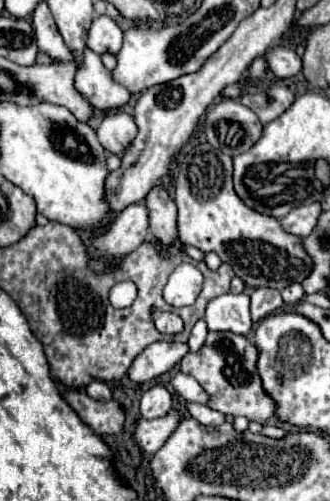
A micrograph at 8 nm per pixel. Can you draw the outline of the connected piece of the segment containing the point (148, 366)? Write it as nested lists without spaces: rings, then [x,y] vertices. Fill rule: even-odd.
[[[157,341],[153,345],[149,345],[141,355],[135,357],[127,375],[135,383],[151,381],[151,379],[167,373],[173,365],[177,365],[187,351],[189,351],[187,343]]]

